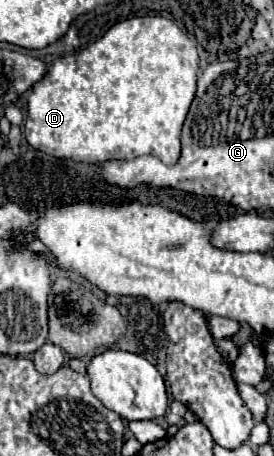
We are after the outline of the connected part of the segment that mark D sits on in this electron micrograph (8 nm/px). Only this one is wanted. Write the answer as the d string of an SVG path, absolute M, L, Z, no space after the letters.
M143 16L115 24L95 44L77 54L57 58L47 74L33 86L27 106L27 142L53 156L81 164L103 164L109 160L133 160L153 154L165 164L175 164L181 156L181 126L195 96L199 56L195 44L169 18Z

